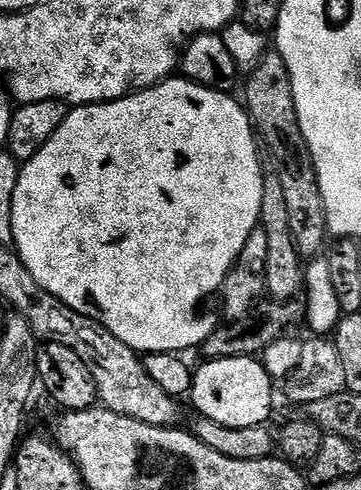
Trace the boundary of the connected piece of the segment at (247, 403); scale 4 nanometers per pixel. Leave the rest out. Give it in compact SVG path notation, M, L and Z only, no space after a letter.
M218 357L203 362L201 369L195 370L192 379L190 400L196 404L197 414L210 419L214 423L222 423L226 427L252 427L254 425L268 425L268 416L272 413L272 385L274 379L264 370L263 360L256 357Z

